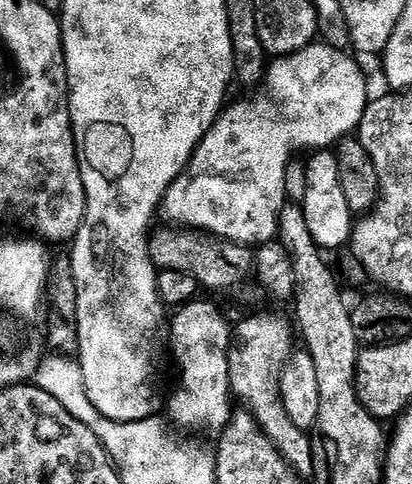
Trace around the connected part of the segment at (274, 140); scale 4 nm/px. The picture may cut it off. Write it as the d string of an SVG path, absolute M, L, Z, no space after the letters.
M315 44L306 50L271 61L264 75L266 94L259 98L242 98L234 103L231 101L190 157L189 177L206 178L211 174L214 178L227 178L234 190L240 189L243 182L246 187L242 194L236 195L234 202L224 203L222 210L210 210L210 202L204 195L198 194L195 198L190 195L189 177L183 176L166 189L166 195L162 198L160 210L166 213L170 221L167 223L178 228L199 230L227 242L243 243L251 248L273 243L277 239L274 237L278 234L278 213L286 206L286 169L290 166L290 157L297 150L313 152L341 143L357 131L368 105L366 78L361 68L344 51L322 45Z

